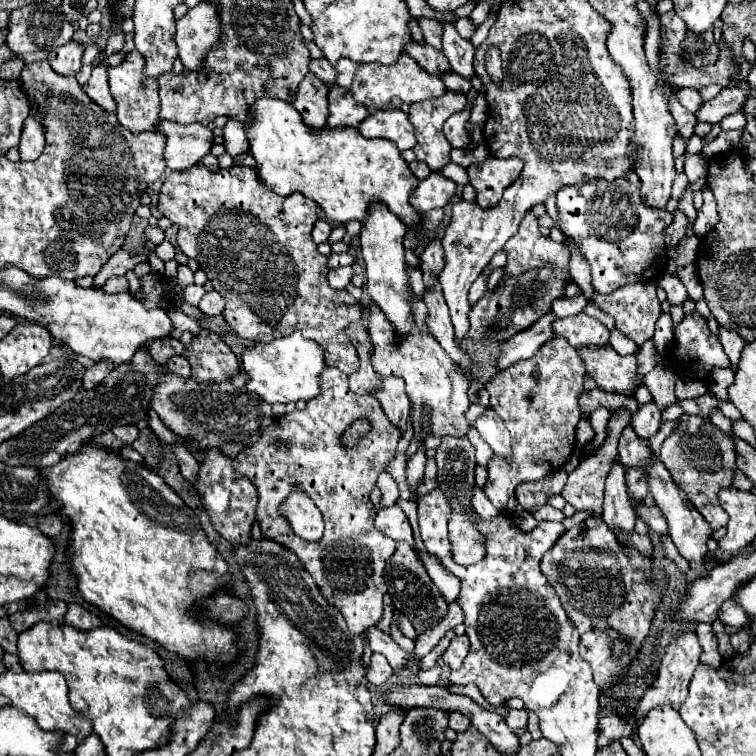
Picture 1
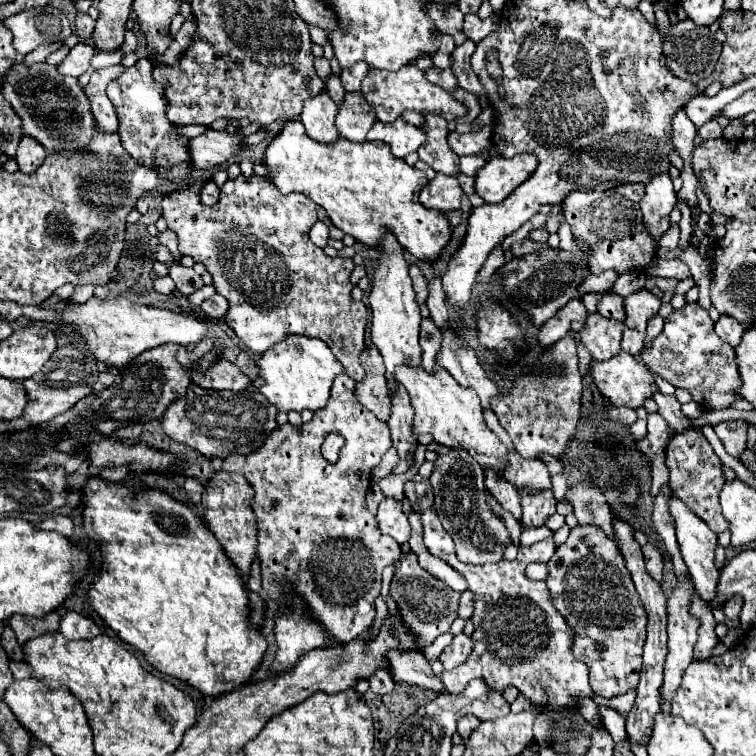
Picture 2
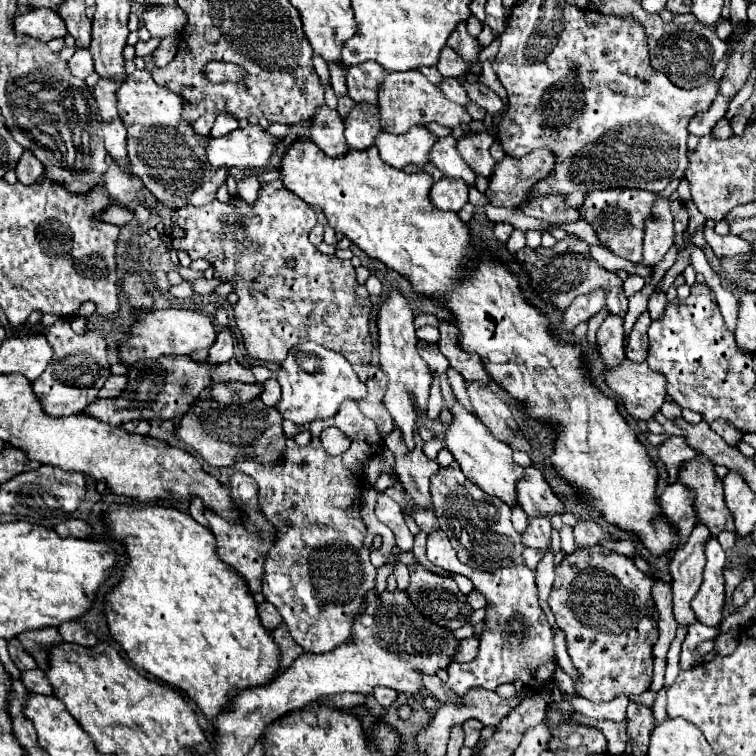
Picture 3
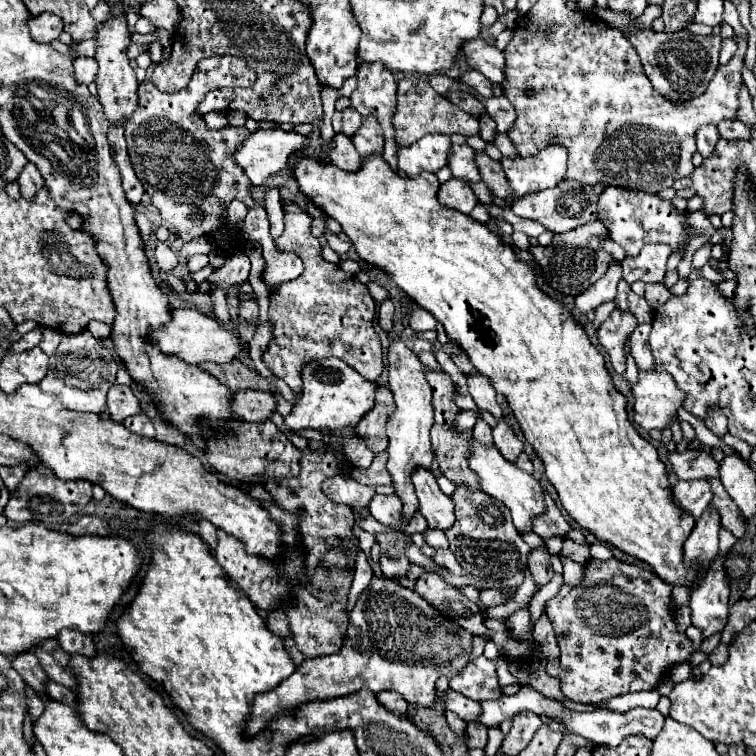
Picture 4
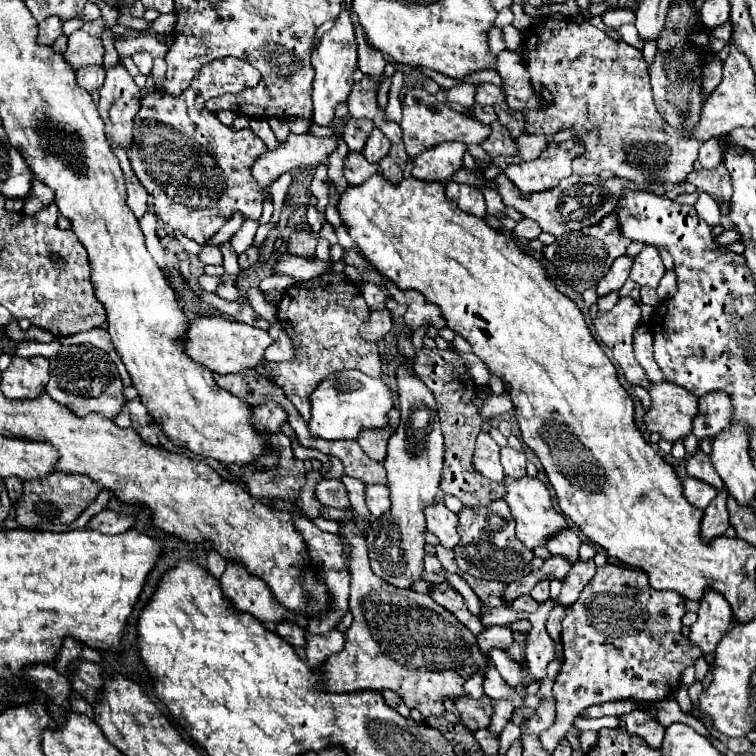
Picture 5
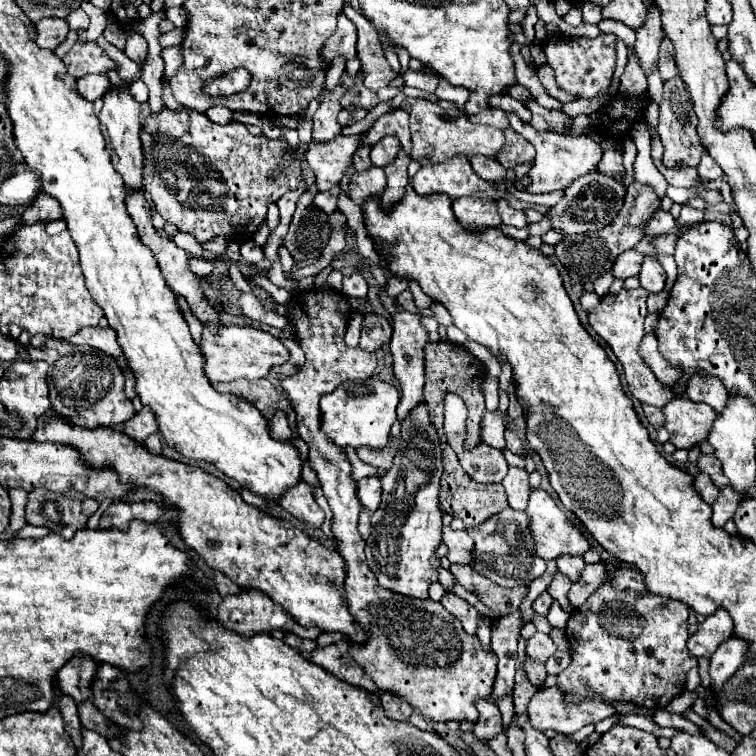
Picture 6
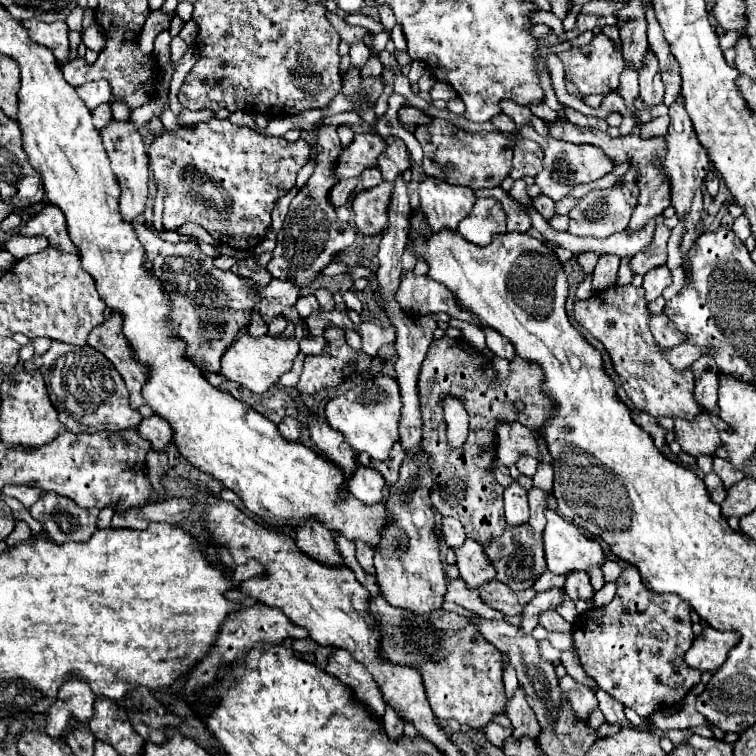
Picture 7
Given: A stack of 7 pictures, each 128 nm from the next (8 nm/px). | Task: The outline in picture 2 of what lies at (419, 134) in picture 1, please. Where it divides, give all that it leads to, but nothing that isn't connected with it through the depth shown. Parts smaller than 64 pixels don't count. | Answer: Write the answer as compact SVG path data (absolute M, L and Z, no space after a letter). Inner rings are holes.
M426 116L426 144L418 150L420 160L432 166L436 172L452 176L460 172L460 158L448 146L448 122L440 116Z

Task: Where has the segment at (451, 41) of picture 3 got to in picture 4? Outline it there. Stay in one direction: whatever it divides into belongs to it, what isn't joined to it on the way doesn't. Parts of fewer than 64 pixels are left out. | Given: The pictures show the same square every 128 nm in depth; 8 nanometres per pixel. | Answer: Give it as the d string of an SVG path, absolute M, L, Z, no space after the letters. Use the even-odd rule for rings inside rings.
M482 38L468 42L460 56L466 56L468 64L474 70L480 70L490 82L494 82L494 84L504 82L504 68L506 68L504 52L494 46L488 46Z

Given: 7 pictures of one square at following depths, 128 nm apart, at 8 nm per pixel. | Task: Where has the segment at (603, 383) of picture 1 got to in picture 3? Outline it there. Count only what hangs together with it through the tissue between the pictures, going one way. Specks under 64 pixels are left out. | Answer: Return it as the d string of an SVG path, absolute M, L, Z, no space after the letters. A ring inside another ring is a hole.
M624 360L624 364L606 372L606 384L612 392L616 392L624 400L628 414L642 422L652 420L654 414L660 412L662 404L666 402L666 378L660 372L650 370L650 366L646 362L636 364L632 360Z

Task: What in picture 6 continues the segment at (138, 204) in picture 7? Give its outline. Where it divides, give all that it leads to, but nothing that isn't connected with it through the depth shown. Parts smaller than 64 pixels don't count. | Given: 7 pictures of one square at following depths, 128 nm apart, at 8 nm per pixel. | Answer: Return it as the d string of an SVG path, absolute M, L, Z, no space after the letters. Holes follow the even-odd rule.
M110 90L108 96L104 98L104 108L100 112L100 124L102 124L102 134L108 144L108 152L112 156L112 164L116 172L122 176L126 190L142 190L142 168L144 168L144 152L142 152L142 142L140 142L140 106L138 102L130 96L128 90Z

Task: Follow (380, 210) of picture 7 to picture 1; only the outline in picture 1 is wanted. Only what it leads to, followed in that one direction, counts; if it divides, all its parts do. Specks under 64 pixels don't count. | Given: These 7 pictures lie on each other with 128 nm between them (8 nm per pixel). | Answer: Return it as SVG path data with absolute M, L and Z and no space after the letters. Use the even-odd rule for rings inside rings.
M308 74L304 84L300 84L300 92L296 92L294 108L300 112L306 126L314 130L326 128L328 118L328 88L316 80L316 76Z

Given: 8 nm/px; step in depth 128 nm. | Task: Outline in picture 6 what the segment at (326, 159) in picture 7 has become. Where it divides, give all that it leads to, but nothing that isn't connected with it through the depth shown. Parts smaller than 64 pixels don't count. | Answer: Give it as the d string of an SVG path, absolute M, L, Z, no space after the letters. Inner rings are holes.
M336 86L334 92L322 94L322 104L314 114L314 128L312 128L312 140L314 142L330 142L336 136L340 136L342 128L336 122L336 116L340 112L338 100L346 94L346 88ZM316 184L308 186L302 192L288 228L290 236L282 238L282 246L292 254L294 264L318 258L324 246L328 244L332 232L328 214L316 214L316 206L314 206L316 194L318 194Z

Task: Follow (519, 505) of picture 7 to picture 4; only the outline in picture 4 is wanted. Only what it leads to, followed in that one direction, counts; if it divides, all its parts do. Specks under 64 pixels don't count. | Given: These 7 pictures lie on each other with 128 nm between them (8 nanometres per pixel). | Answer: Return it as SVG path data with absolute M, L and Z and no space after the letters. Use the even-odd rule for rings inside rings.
M498 420L498 424L492 428L492 436L494 436L494 446L500 450L500 454L508 462L516 462L520 452L524 450L524 444L516 438L506 420Z

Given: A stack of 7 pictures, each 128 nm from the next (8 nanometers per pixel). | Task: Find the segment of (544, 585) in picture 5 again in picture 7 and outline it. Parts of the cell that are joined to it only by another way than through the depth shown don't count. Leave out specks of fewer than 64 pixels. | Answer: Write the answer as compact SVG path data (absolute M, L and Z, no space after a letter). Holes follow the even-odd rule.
M544 612L540 616L540 624L548 630L548 632L572 632L572 624L566 622L558 612Z

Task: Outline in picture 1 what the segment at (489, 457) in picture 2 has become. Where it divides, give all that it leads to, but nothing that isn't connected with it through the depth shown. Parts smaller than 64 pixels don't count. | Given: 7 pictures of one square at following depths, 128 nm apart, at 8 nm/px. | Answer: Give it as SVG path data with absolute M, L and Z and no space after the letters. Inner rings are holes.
M370 308L368 314L368 334L374 344L372 364L378 374L382 376L400 376L406 382L406 394L412 402L412 440L406 450L406 460L418 450L424 436L468 436L472 424L466 420L466 410L470 408L468 400L468 388L470 380L464 376L464 372L450 360L450 356L432 340L428 330L420 332L416 326L412 330L412 336L400 344L400 348L392 348L388 340L392 340L392 326L384 320L382 312L376 312L376 308ZM424 408L428 408L428 424L424 424Z

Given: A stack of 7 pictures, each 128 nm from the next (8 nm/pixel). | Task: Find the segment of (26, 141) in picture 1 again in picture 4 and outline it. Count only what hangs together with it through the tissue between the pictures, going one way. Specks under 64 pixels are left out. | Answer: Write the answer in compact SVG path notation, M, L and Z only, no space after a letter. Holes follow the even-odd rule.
M26 164L24 172L20 172L18 184L20 184L22 198L26 198L26 200L34 200L36 194L38 194L38 190L44 188L44 180L42 180L42 176L40 176L40 172L36 170L34 164Z

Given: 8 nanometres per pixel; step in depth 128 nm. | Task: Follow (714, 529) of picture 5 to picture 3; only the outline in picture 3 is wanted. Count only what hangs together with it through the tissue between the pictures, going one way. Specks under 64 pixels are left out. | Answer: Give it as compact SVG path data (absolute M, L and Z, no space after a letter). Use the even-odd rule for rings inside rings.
M698 522L684 546L680 546L670 560L670 574L674 578L674 618L680 626L690 626L696 622L696 616L690 608L690 600L696 596L702 584L702 570L706 564L704 544L710 538L706 524Z

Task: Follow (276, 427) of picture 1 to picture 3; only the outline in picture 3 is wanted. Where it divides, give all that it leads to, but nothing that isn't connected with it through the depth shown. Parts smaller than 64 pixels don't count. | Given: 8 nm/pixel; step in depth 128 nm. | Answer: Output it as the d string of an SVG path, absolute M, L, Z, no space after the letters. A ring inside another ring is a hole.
M348 400L336 416L310 424L310 432L312 442L304 448L286 438L288 458L284 464L262 466L244 462L238 464L238 470L256 480L262 512L278 528L278 542L268 552L264 564L262 594L276 606L304 652L324 654L348 640L352 620L360 612L368 588L376 586L376 568L370 562L370 550L364 548L366 526L360 518L362 486L356 476L362 476L366 460L376 456L382 444L376 424L358 410L358 404ZM328 426L336 426L352 438L352 446L342 456L334 458L322 448L320 432Z

